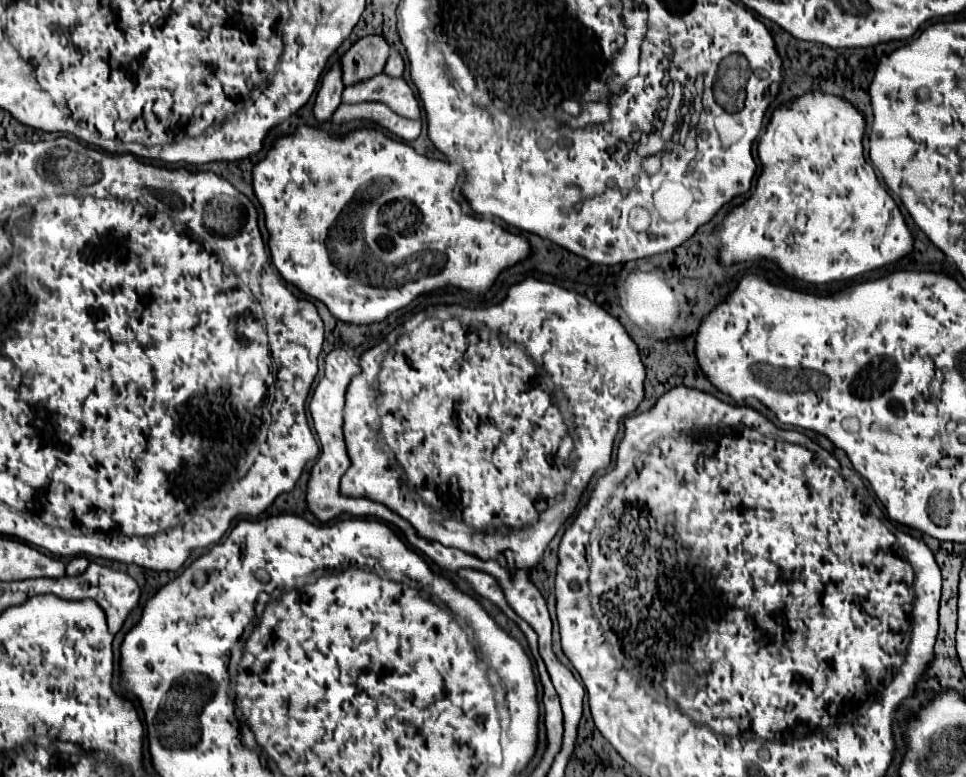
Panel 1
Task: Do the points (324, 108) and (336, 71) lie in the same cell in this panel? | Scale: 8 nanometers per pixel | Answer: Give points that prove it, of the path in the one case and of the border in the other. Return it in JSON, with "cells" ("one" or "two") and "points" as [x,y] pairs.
{"cells":"one","points":[[325,106]]}

